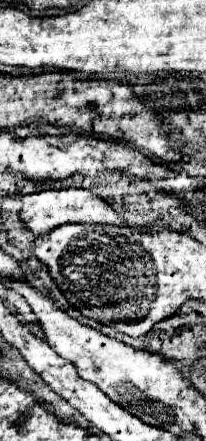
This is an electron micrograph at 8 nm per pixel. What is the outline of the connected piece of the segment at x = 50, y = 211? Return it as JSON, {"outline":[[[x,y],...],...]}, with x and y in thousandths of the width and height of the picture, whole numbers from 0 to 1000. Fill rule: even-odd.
{"outline":[[[296,426],[296,431],[209,431],[112,444],[112,467],[92,476],[92,499],[150,522],[170,535],[238,526],[286,508],[597,508],[597,490],[578,490],[510,454],[451,444],[413,426]]]}

